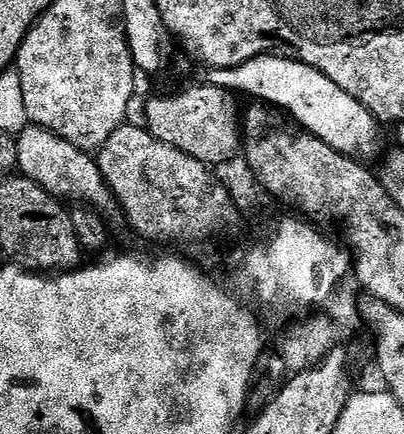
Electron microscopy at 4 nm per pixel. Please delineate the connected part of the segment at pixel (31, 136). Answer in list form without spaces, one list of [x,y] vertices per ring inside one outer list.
[[[27,126],[17,133],[16,158],[18,159],[18,172],[27,180],[36,182],[46,192],[51,192],[63,202],[78,200],[79,205],[89,206],[97,210],[106,210],[112,204],[110,188],[98,169],[97,159],[91,153],[72,146],[64,138],[52,134],[43,128]]]

